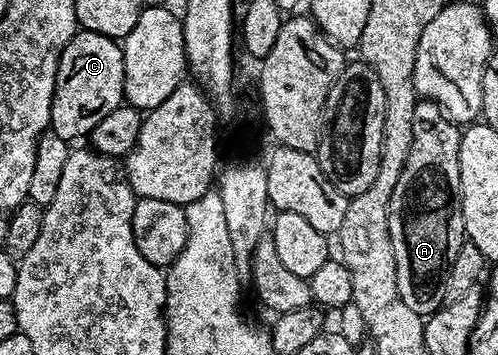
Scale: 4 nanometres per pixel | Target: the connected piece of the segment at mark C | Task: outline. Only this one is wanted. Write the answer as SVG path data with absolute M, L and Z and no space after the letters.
M79 30L68 41L68 45L62 51L62 56L58 62L58 72L56 73L56 85L54 86L54 96L52 97L52 109L50 110L49 130L55 135L64 137L67 141L75 141L81 137L89 136L92 129L112 109L123 106L123 91L125 89L125 61L122 56L123 48L115 40L101 35L95 31Z

